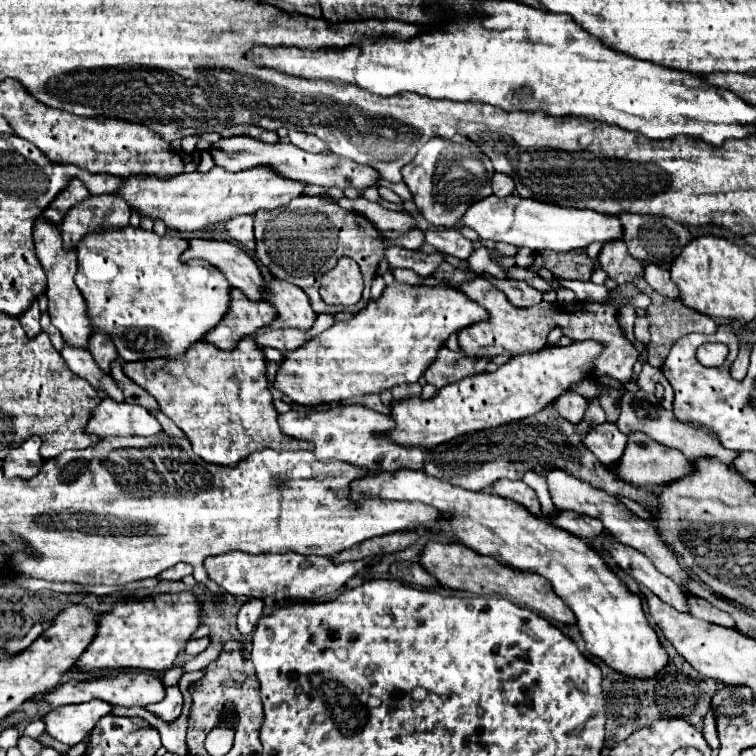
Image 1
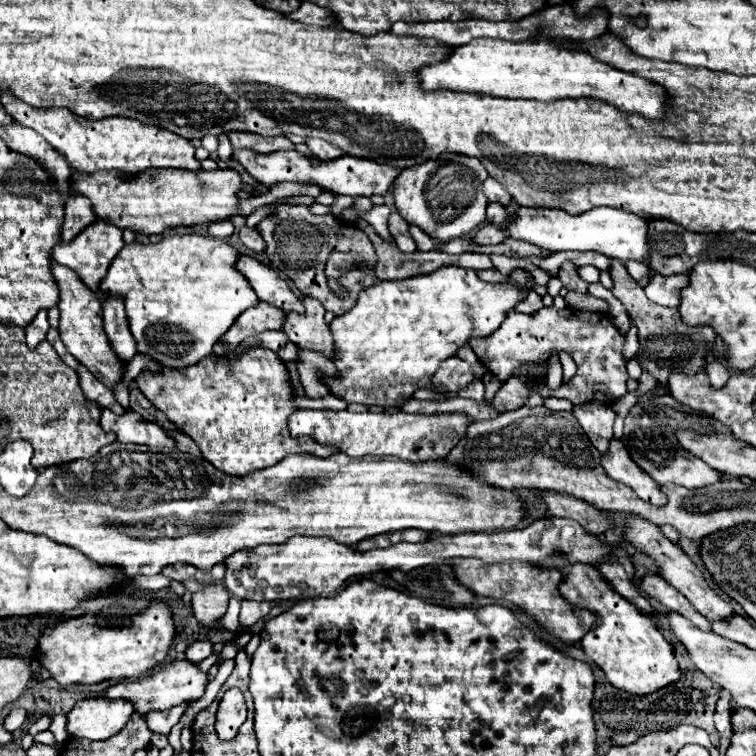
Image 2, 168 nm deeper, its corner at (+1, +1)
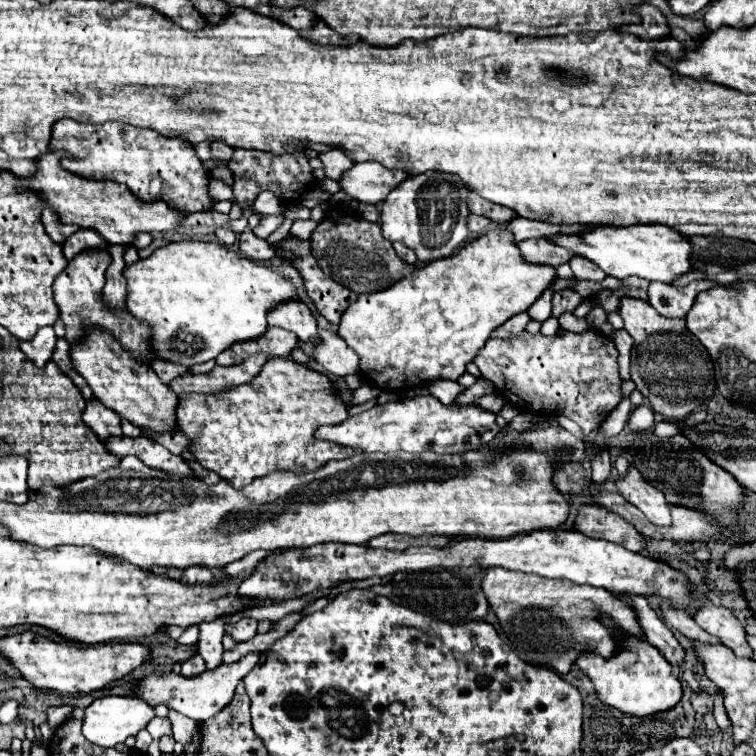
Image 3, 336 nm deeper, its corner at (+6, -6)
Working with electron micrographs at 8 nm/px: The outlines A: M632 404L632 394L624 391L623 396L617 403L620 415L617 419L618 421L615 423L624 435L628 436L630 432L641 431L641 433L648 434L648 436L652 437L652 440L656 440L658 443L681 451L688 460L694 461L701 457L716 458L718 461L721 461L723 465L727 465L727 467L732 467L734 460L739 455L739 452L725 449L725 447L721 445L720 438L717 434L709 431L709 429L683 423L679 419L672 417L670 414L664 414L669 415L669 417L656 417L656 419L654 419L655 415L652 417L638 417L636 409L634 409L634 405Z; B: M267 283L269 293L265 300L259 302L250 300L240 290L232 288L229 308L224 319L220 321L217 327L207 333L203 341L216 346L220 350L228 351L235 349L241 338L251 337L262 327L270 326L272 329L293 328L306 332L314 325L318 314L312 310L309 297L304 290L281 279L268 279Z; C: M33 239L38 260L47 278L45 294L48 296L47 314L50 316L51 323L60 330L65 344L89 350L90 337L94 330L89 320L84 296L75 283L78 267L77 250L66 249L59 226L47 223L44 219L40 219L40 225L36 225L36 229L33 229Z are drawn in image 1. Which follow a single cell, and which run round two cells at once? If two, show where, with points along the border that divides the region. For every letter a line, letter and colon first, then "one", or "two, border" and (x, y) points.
A: one
B: two, border (265, 301), (269, 302), (276, 311), (276, 316), (270, 325)
C: one

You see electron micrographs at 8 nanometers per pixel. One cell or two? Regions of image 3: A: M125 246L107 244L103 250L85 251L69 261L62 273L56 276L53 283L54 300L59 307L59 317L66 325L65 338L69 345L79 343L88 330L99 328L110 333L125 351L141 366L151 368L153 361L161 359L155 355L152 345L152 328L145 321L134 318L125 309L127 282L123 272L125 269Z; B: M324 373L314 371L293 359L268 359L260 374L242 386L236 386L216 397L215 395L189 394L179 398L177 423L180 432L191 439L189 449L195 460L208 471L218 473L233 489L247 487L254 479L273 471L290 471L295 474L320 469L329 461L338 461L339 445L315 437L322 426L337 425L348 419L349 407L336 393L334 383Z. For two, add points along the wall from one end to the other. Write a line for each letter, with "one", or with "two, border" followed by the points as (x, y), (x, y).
A: two, border (106, 248), (111, 260), (104, 274), (102, 298), (113, 307), (124, 306)
B: one

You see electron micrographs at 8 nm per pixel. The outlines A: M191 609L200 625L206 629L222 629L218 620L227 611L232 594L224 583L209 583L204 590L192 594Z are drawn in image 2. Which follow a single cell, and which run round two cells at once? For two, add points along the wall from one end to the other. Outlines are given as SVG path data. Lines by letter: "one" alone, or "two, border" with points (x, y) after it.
A: one

